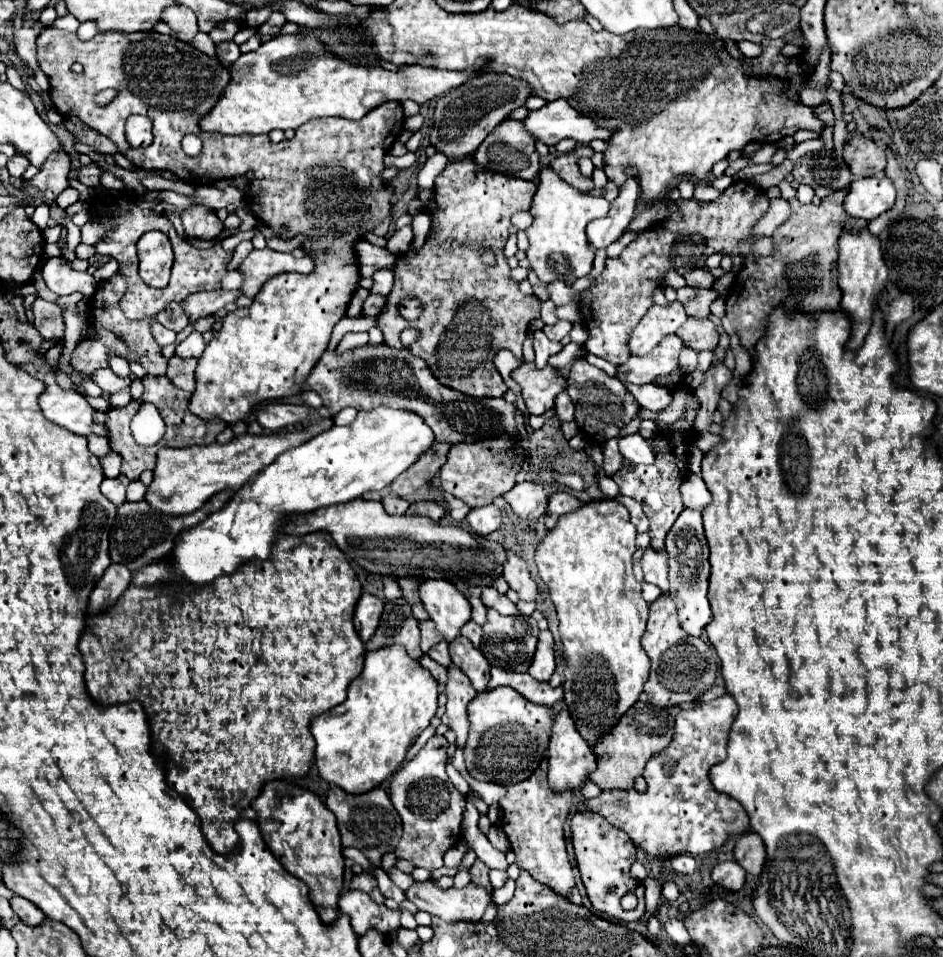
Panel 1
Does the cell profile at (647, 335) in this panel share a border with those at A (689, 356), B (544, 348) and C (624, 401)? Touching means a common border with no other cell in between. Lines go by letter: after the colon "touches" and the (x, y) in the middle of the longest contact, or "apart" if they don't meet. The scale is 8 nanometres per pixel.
A: apart
B: apart
C: apart

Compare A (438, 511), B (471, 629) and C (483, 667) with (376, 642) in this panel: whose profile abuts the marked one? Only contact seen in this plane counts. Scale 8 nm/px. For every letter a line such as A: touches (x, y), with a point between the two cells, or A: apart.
A: apart
B: apart
C: apart

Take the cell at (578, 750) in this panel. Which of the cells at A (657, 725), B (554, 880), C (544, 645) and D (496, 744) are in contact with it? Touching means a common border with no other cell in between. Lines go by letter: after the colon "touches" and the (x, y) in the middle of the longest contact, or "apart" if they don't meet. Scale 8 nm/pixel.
A: touches (596, 761)
B: touches (550, 785)
C: apart
D: touches (549, 736)

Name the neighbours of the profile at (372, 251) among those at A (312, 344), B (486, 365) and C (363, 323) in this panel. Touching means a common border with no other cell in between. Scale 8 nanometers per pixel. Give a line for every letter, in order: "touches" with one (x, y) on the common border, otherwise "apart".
A: touches (357, 256)
B: touches (395, 263)
C: apart

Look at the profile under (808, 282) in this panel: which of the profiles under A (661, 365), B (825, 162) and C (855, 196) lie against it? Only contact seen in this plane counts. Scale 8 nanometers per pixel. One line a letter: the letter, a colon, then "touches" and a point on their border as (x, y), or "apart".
A: apart
B: touches (835, 191)
C: touches (848, 211)

